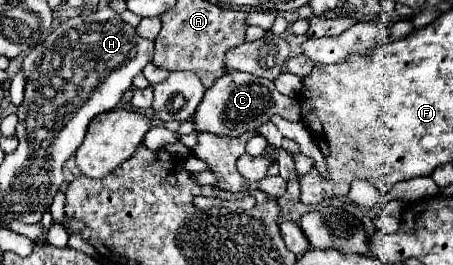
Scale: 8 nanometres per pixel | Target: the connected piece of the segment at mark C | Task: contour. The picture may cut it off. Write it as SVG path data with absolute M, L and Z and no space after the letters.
M228 71L218 79L204 95L204 101L194 113L194 129L198 133L214 133L218 137L238 137L246 131L256 131L262 123L270 121L270 115L282 115L288 121L300 121L300 101L280 95L272 81L246 75L242 71Z

